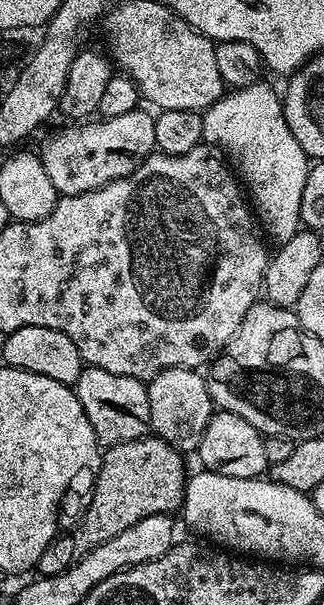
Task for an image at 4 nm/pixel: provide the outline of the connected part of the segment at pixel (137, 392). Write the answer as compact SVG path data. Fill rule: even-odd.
M87 366L73 387L81 402L81 410L85 410L85 418L89 418L89 426L93 426L100 445L133 442L151 432L149 394L144 381L129 378L125 374L109 374L109 370Z

